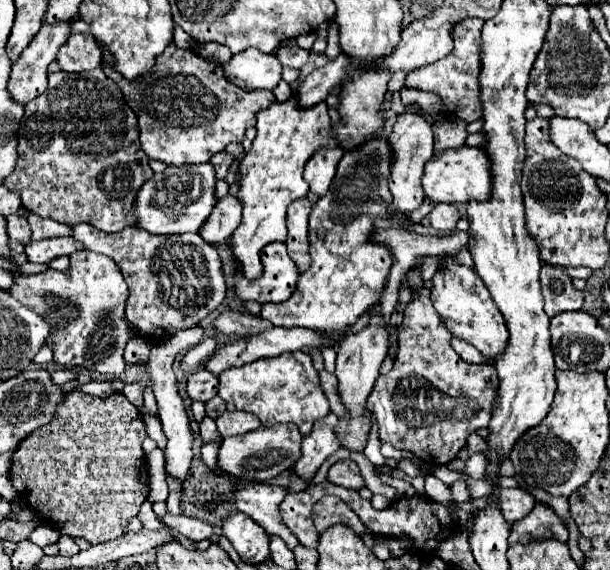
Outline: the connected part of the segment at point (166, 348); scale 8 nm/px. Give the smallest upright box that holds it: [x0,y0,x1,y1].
[144,327,204,487]

